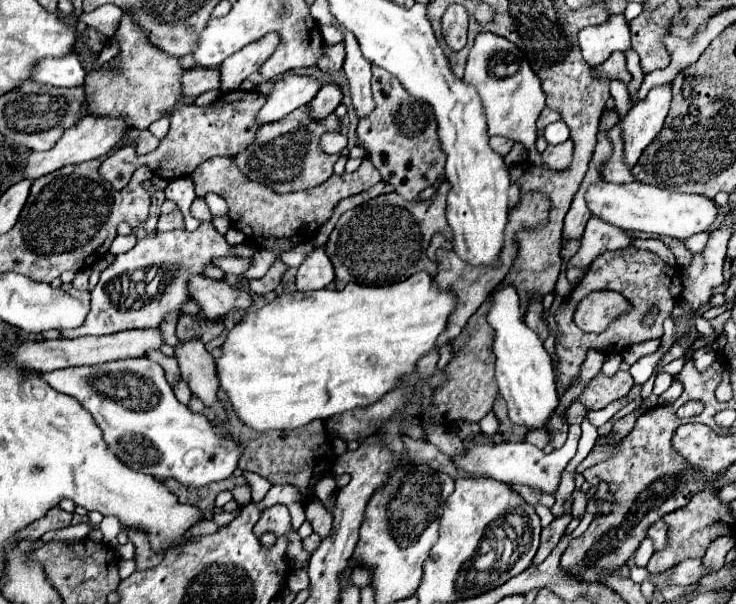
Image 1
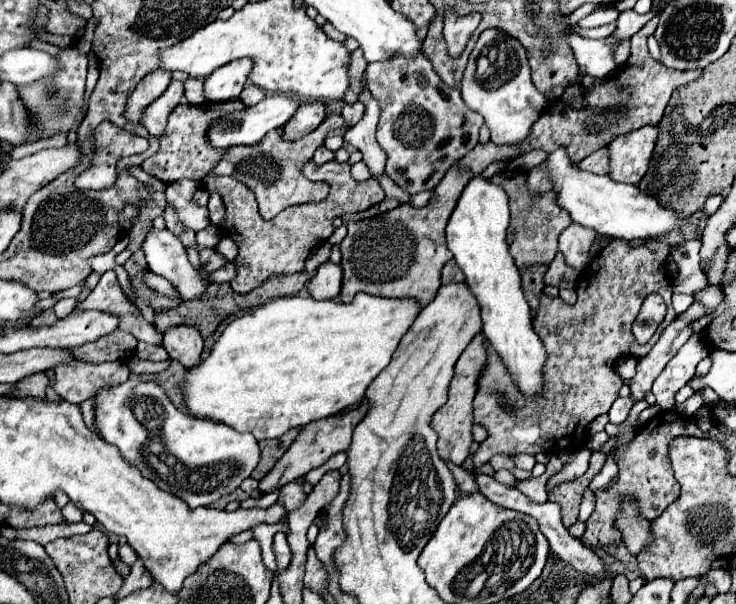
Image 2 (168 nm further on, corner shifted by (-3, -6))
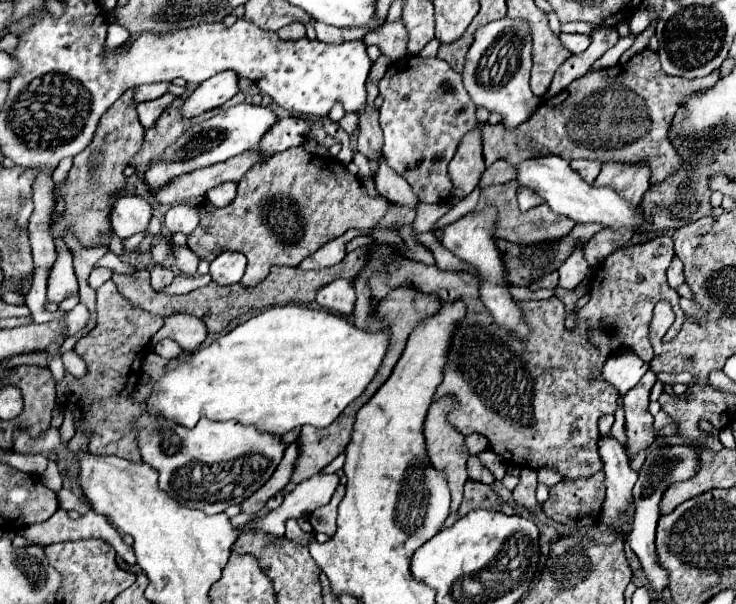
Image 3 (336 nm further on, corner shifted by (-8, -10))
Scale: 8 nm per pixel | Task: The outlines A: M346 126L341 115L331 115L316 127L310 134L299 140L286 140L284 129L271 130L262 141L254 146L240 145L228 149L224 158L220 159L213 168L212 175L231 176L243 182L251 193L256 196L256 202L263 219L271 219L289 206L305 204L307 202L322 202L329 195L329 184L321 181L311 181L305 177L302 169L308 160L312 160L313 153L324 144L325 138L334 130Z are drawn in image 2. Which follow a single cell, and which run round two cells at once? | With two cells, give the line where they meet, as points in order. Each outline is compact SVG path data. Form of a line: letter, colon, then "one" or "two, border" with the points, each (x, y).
A: one

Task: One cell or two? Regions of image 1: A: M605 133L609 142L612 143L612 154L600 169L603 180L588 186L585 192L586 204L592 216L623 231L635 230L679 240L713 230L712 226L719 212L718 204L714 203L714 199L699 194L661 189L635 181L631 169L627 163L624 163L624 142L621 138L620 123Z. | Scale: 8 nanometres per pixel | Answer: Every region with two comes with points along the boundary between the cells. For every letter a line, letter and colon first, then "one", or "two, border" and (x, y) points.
A: two, border (603, 179), (613, 183), (634, 181)

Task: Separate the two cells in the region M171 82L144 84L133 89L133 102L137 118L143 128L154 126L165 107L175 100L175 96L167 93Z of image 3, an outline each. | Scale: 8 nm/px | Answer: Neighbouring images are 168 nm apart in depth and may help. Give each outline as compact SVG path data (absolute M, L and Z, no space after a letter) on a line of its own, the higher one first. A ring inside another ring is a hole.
M162 82L138 86L138 88L133 89L133 102L147 102L160 98L163 94L167 94L170 84L171 82Z
M167 93L163 94L160 98L155 98L155 100L135 103L137 118L143 128L148 129L149 127L154 126L165 107L169 106L174 100L175 96L172 93Z

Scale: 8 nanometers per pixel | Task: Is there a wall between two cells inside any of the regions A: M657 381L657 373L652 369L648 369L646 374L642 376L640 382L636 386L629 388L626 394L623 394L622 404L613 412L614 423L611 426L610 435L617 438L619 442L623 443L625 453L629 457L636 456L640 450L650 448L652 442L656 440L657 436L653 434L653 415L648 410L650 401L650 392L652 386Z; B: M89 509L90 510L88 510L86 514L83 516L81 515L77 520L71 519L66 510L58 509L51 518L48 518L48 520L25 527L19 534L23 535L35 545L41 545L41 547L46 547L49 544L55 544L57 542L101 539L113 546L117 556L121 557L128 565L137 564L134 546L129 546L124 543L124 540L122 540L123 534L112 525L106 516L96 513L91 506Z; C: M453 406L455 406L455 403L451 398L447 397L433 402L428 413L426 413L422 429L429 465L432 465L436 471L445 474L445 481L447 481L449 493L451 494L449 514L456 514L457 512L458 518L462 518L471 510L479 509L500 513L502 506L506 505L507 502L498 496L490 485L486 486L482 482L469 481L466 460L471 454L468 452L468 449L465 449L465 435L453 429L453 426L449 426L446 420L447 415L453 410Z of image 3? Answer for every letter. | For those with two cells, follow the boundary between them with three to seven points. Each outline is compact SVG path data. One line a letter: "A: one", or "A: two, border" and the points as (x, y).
A: two, border (622, 404), (624, 424), (625, 443)
B: one
C: two, border (468, 481), (463, 484), (461, 501), (457, 511)

